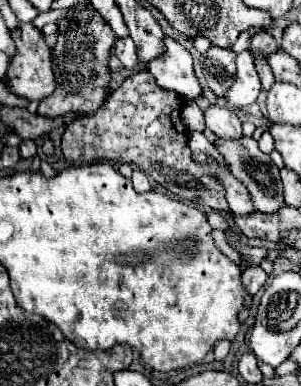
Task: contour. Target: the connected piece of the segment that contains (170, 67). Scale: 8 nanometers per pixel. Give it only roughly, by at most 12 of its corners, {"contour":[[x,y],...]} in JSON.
{"contour":[[170,36],[148,64],[162,90],[194,100],[200,84],[190,52]]}

